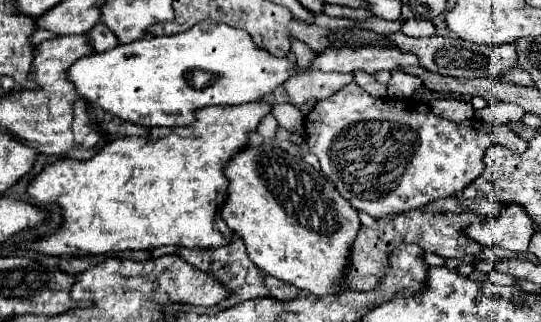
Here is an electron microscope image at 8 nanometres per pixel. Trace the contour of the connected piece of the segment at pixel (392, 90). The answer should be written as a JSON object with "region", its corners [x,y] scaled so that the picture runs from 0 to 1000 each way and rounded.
{"region":[[[726,220],[723,252],[715,258],[719,307],[756,307],[778,270],[778,245],[745,220]]]}

